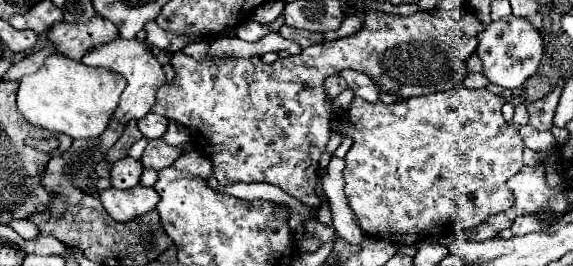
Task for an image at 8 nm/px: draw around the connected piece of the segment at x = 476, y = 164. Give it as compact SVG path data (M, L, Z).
M466 86L400 100L398 104L370 104L354 96L348 110L340 114L342 118L338 118L338 126L340 132L354 142L344 158L344 192L356 214L358 226L368 236L410 246L440 234L449 235L450 231L472 230L490 216L508 210L514 204L514 196L508 190L506 180L524 166L524 142L518 128L502 118L500 108L504 102L502 96L496 96L486 88L466 90Z

